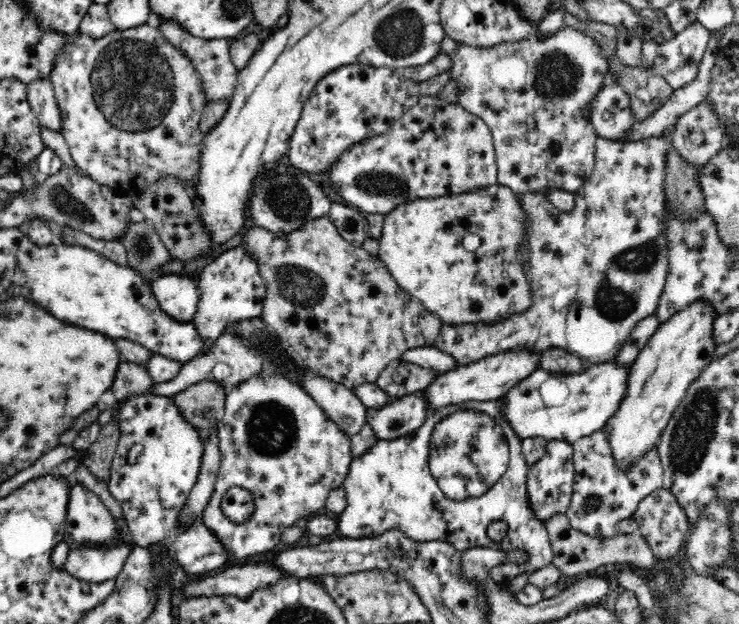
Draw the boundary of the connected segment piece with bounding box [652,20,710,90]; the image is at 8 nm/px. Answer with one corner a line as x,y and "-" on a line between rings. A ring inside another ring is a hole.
697,20
691,22
671,40
658,44
652,69
673,90
690,84
698,73
709,40
710,31

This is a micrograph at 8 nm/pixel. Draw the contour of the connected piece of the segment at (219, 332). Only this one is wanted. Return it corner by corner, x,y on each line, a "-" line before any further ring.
241,246
228,249
219,255
211,264
204,266
197,282
199,304
191,323
196,327
198,337
202,339
202,348
197,356
212,352
213,345
243,320
256,318
262,314
266,287
260,275
255,260
243,251

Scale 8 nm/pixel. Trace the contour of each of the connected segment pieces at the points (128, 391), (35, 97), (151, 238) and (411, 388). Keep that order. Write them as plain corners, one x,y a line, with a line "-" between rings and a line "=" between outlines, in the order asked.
124,360
110,390
116,401
126,401
131,397
152,394
155,383
145,367
=
50,79
28,84
28,103
32,111
36,113
42,129
52,132
62,131
61,110
=
146,219
128,225
121,242
126,247
128,266
136,269
149,284
160,275
158,267
161,267
164,261
172,260
152,223
=
396,359
387,364
374,383
380,390
392,396
392,399
400,399
426,390
439,375
438,371
431,368

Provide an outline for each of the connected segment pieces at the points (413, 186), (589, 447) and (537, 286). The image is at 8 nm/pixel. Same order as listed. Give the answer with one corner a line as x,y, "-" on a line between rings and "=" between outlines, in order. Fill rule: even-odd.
421,96
418,104
408,109
398,120
395,120
388,129
381,135
371,136
363,141
358,141
348,147
345,153
342,153
329,166
329,170
326,171
326,176
328,176
328,184
332,186
332,190
340,196
343,200
343,204
346,206
355,206
360,208
365,214
390,214
392,210
402,206
402,204
408,204
408,202
414,202
416,199
422,198
436,198
440,196
456,196
466,192
474,192
476,190
488,188
488,186
494,186
497,184
497,164
496,157
493,147
493,140
490,129
486,124
482,122
479,118
472,116
469,112
466,112
457,103
448,103
436,98
434,96
=
608,429
583,436
572,446
575,483
570,504
564,513
572,528
600,540
614,538
621,534
618,524
626,518
633,518
640,501
663,487
663,465
657,446
651,446
627,467
616,461
=
598,136
595,140
595,169
588,180
584,183
583,187
580,187
575,192
576,204
572,212
562,212
558,207
554,206
554,203
550,201
551,190
542,189
539,191
526,191
521,193
515,193
518,204
523,210
523,235
521,236
521,245
517,246
517,260
522,265
524,275
526,275
526,283
530,287
530,295
532,295
532,304
528,310
524,312
516,312
516,314
510,314
500,317
498,320
484,323
484,321
478,321
475,323
441,323
440,334
436,336
434,340
434,348
440,350
444,354
449,354
456,362
457,365
467,365
471,362
477,361
482,357
496,354
503,350
511,350
512,348
531,348
536,351
544,351
557,347
564,349
573,355
576,355
586,365
602,364
608,361
614,361
618,357
618,352
623,348
623,344
627,342
631,333
635,330
636,324
639,324
640,320
644,320
647,316
656,313
661,295
663,294
665,283
667,280
669,269
668,258
668,231
666,231
666,222
668,222
668,208
666,198
666,164
668,162
668,150
671,148
669,139
665,137
650,137
645,140
632,141
628,143
622,143
620,141
614,141
612,139

